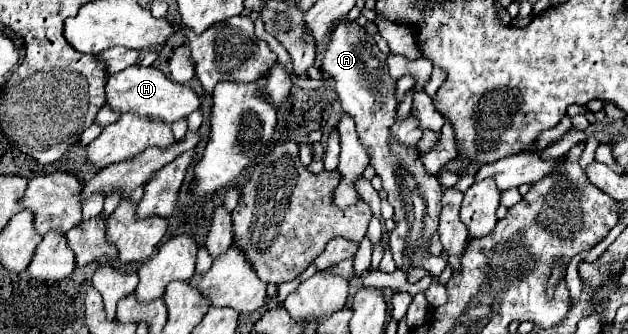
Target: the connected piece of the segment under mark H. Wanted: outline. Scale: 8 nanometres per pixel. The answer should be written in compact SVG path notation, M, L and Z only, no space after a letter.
M132 65L132 67L108 77L106 105L116 113L136 113L140 117L166 121L170 125L178 119L186 119L192 111L196 111L200 107L200 101L198 101L198 95L188 85L174 83L162 71L158 71L154 67Z

